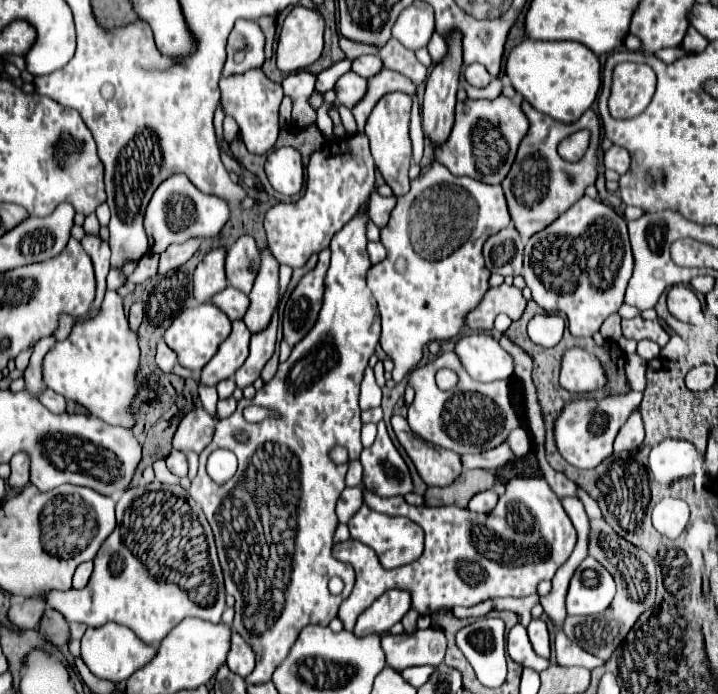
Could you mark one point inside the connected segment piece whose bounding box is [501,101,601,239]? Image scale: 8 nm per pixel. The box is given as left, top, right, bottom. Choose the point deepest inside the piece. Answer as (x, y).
(541, 185)

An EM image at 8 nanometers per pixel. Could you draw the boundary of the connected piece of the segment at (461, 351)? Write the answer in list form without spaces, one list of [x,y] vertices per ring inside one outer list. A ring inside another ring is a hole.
[[[487,333],[463,335],[455,343],[455,355],[467,373],[477,381],[509,379],[513,375],[513,359],[499,347],[499,341]]]

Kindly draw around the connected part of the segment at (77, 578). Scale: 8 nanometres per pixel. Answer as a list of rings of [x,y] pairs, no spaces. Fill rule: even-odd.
[[[89,561],[89,563],[81,563],[81,565],[77,567],[75,575],[73,575],[73,587],[75,587],[75,589],[85,587],[87,581],[89,581],[89,577],[91,577],[91,571],[93,571],[93,563],[91,563],[91,561]]]

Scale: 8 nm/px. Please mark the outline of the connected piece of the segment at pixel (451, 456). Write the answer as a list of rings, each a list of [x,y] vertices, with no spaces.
[[[395,415],[391,419],[391,427],[393,427],[399,443],[411,457],[419,477],[427,485],[445,487],[445,485],[453,483],[463,473],[457,453],[443,449],[443,447],[435,447],[435,445],[419,439],[415,433],[411,433],[405,417]]]

